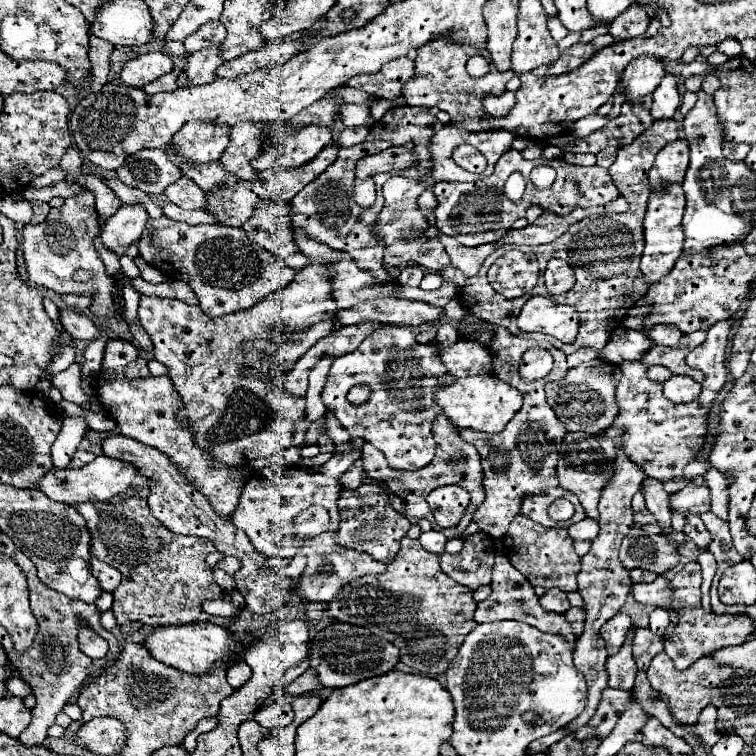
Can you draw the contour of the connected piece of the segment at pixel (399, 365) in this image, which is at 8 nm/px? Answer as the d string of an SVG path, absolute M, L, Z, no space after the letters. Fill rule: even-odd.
M383 324L373 334L369 334L357 350L333 360L325 388L321 392L323 404L329 410L335 410L337 420L351 436L359 436L371 442L385 454L389 466L403 470L421 468L435 456L431 422L441 410L433 400L433 388L443 384L445 380L439 376L447 374L439 358L435 358L435 350L431 350L431 346L423 344L421 354L421 350L413 348L415 344L417 342L409 328ZM415 356L421 356L423 360L415 360ZM357 384L371 388L369 400L363 404L351 404L345 398L349 388Z

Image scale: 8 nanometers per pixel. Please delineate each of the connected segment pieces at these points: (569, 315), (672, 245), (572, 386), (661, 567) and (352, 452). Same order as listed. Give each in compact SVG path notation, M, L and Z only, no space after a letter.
M531 296L517 318L523 332L543 332L561 342L573 342L579 328L579 316L571 306L553 304L549 298Z
M669 186L667 192L663 194L651 194L649 198L649 206L647 206L647 214L645 214L645 250L641 254L641 274L643 280L653 284L659 282L661 278L665 278L677 258L683 252L683 228L681 228L681 216L685 210L685 194L681 186Z
M585 362L577 368L571 368L563 380L551 382L547 386L547 402L569 432L585 432L595 436L611 426L617 416L615 388L619 384L619 378L621 370L615 364L601 362L593 366L593 362Z
M633 528L631 538L625 536L621 542L619 560L627 570L643 568L661 574L679 564L679 554L675 546L661 538L661 534L647 536L641 528Z
M349 448L349 450L345 450L345 452L335 454L335 456L333 456L331 460L327 460L325 464L321 464L321 466L319 466L319 472L337 478L337 476L341 476L341 474L345 472L345 468L353 466L359 458L361 458L361 450L359 450L359 448Z

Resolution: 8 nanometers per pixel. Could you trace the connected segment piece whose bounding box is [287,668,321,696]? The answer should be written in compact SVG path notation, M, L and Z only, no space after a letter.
M309 668L305 674L301 674L299 678L295 678L289 686L287 686L287 692L293 694L293 696L299 696L299 694L307 694L307 692L315 692L319 690L321 684L317 682L315 678L315 672Z

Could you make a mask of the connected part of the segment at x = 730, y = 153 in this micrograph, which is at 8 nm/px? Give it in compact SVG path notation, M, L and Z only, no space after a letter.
M739 144L739 146L723 146L723 156L729 158L731 162L743 162L747 152L749 152L751 146L747 144Z

